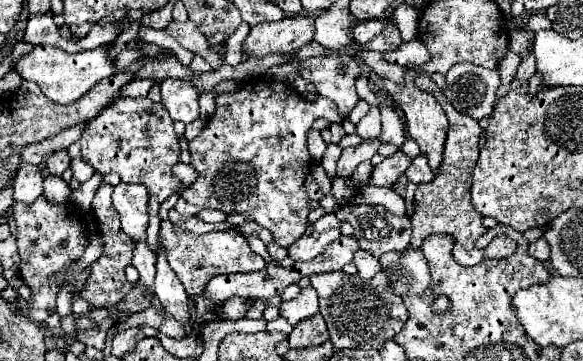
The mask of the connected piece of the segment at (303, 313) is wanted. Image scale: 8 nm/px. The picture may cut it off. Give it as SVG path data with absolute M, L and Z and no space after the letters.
M312 286L304 288L298 298L280 304L280 316L286 318L292 326L298 324L300 320L314 316L316 312L318 312L318 296Z

